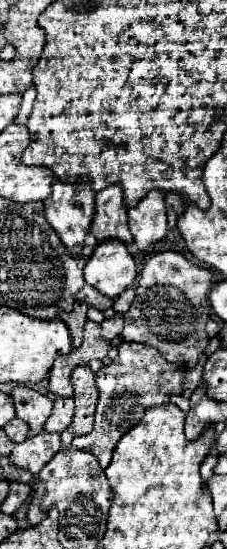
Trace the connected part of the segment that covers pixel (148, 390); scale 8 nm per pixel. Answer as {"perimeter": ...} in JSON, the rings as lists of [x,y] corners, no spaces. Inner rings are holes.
{"perimeter":[[[121,343],[119,349],[131,349],[131,351],[121,351],[107,367],[95,373],[99,387],[99,403],[94,415],[93,431],[89,435],[79,437],[77,441],[73,439],[73,445],[93,453],[103,469],[109,465],[117,441],[143,419],[145,409],[169,403],[169,395],[181,395],[185,379],[185,369],[175,363],[169,363],[151,345]]]}

